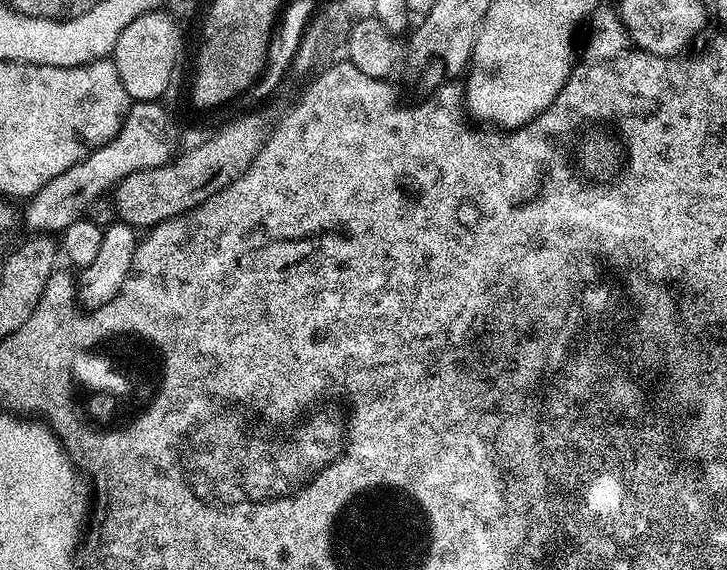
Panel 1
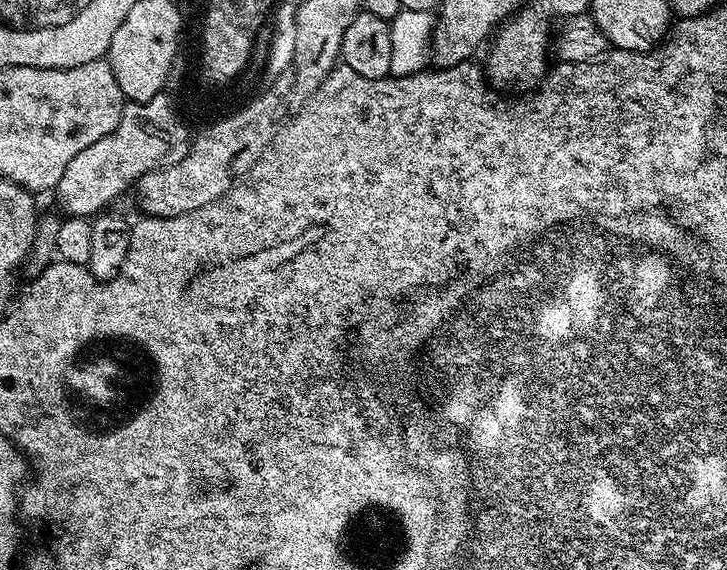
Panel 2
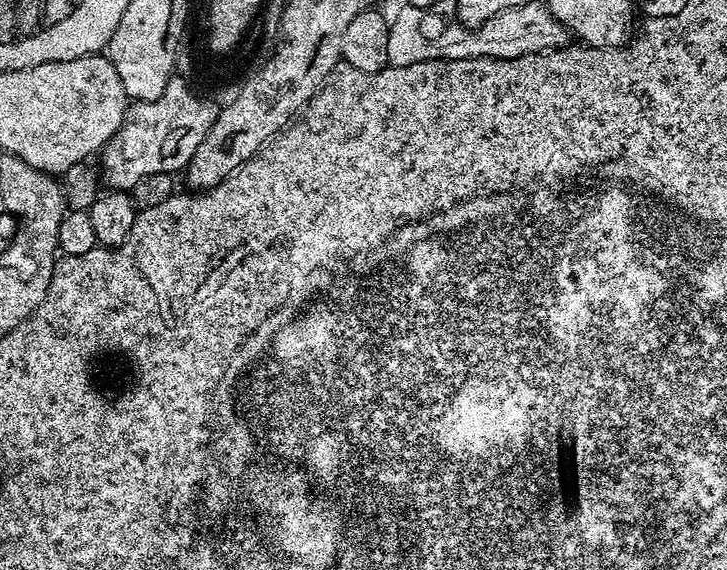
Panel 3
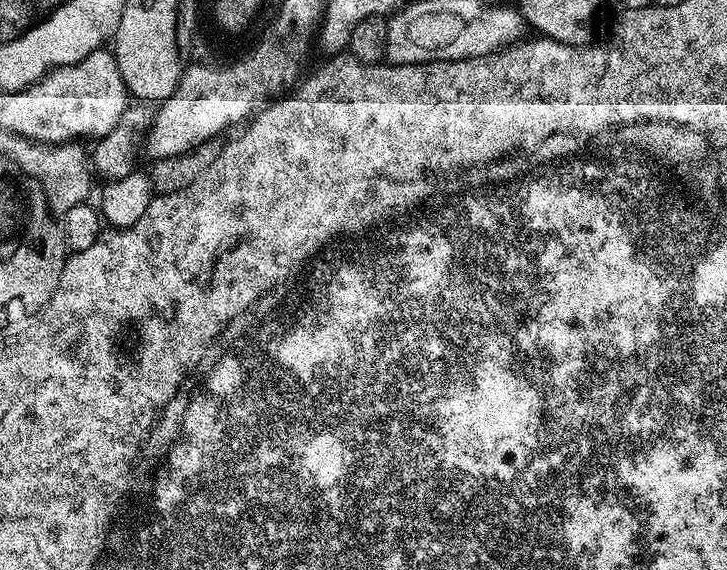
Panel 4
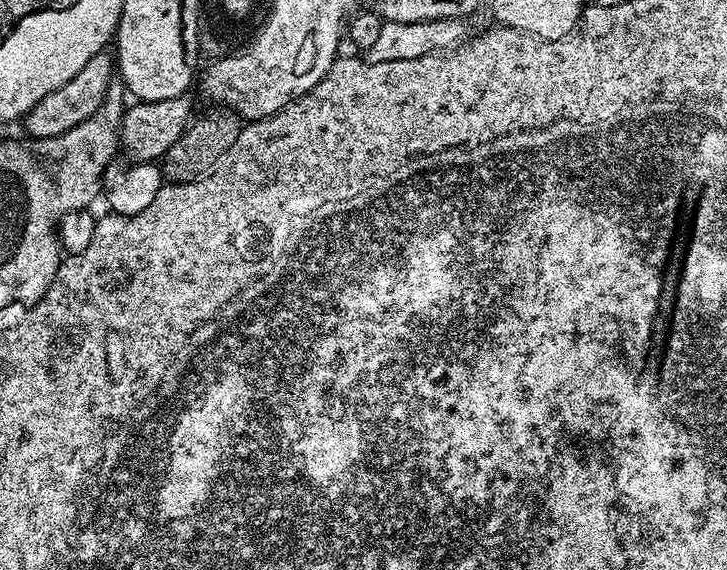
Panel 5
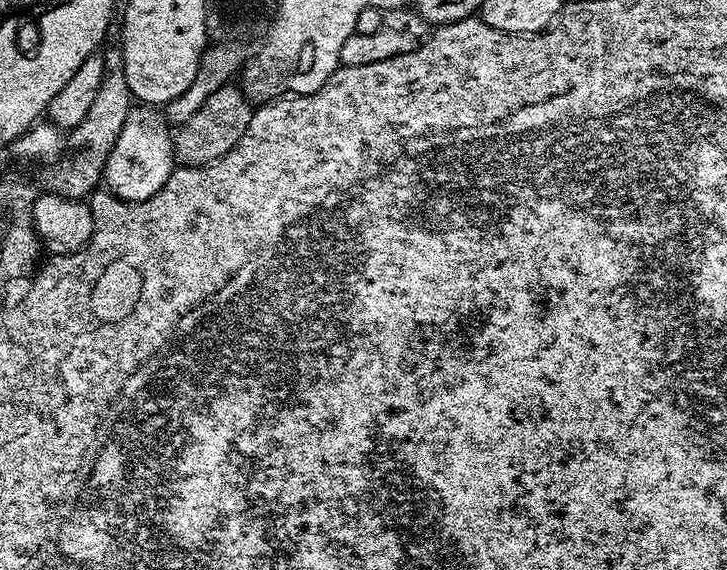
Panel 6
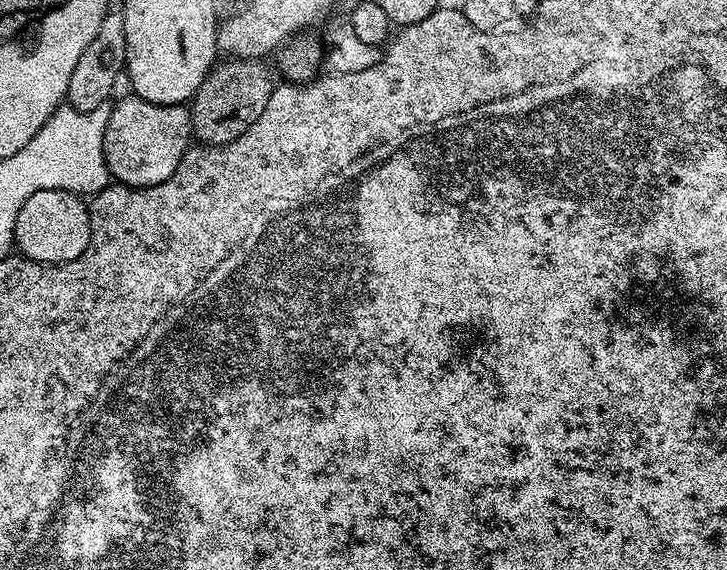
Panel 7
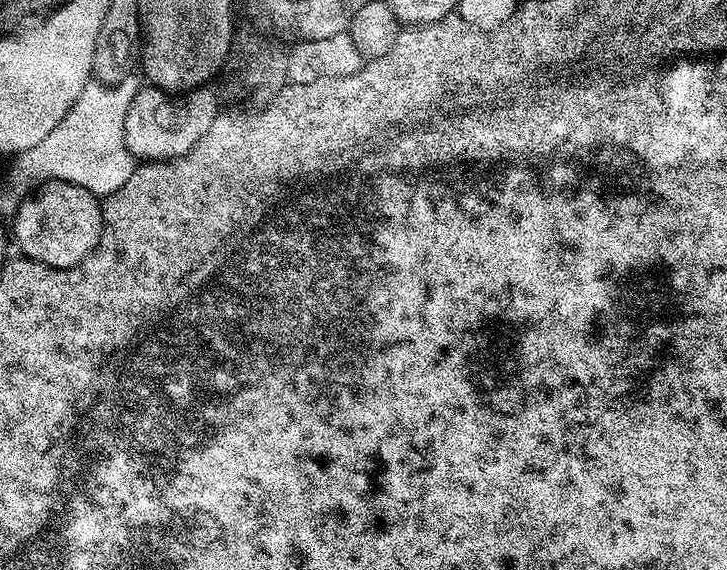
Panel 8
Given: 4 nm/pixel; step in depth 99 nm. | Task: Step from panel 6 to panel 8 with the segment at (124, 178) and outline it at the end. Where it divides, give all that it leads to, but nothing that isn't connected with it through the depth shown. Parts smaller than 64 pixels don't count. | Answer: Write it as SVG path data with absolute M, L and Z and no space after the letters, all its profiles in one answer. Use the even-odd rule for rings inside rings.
M201 86L179 98L169 98L159 90L137 91L122 121L122 139L129 156L140 162L163 162L186 155L218 115L216 98L208 90Z

